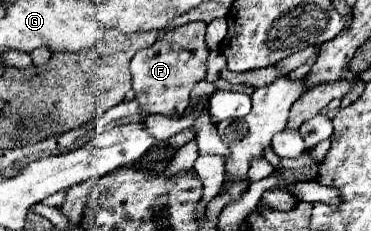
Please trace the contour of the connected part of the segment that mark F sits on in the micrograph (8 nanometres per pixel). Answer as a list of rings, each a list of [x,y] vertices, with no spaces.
[[[194,21],[182,27],[176,27],[166,33],[166,37],[152,47],[134,55],[130,69],[132,69],[132,87],[136,91],[136,99],[140,109],[146,113],[160,113],[160,115],[188,115],[190,107],[190,91],[194,83],[206,77],[206,59],[208,59],[208,45],[204,41],[206,23]]]

